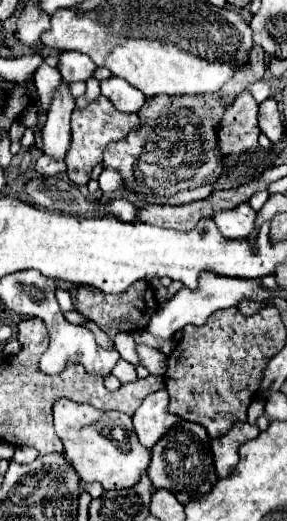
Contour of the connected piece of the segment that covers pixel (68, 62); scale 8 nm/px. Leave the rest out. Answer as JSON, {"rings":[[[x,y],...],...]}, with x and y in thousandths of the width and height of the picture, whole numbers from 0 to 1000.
{"rings":[[[213,100],[206,104],[199,134],[213,138],[213,146],[233,161],[296,157],[303,150],[324,146],[331,131],[338,127],[317,119],[317,111],[282,104],[282,100]]]}

